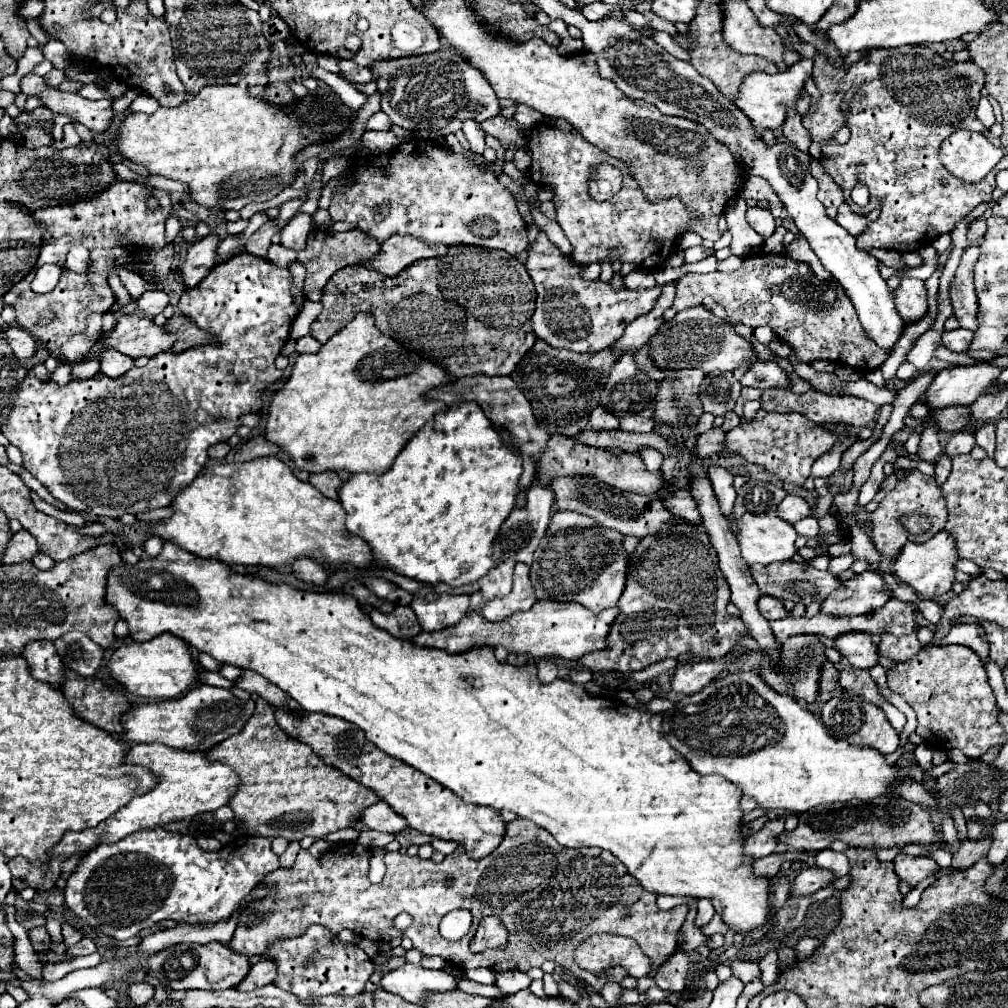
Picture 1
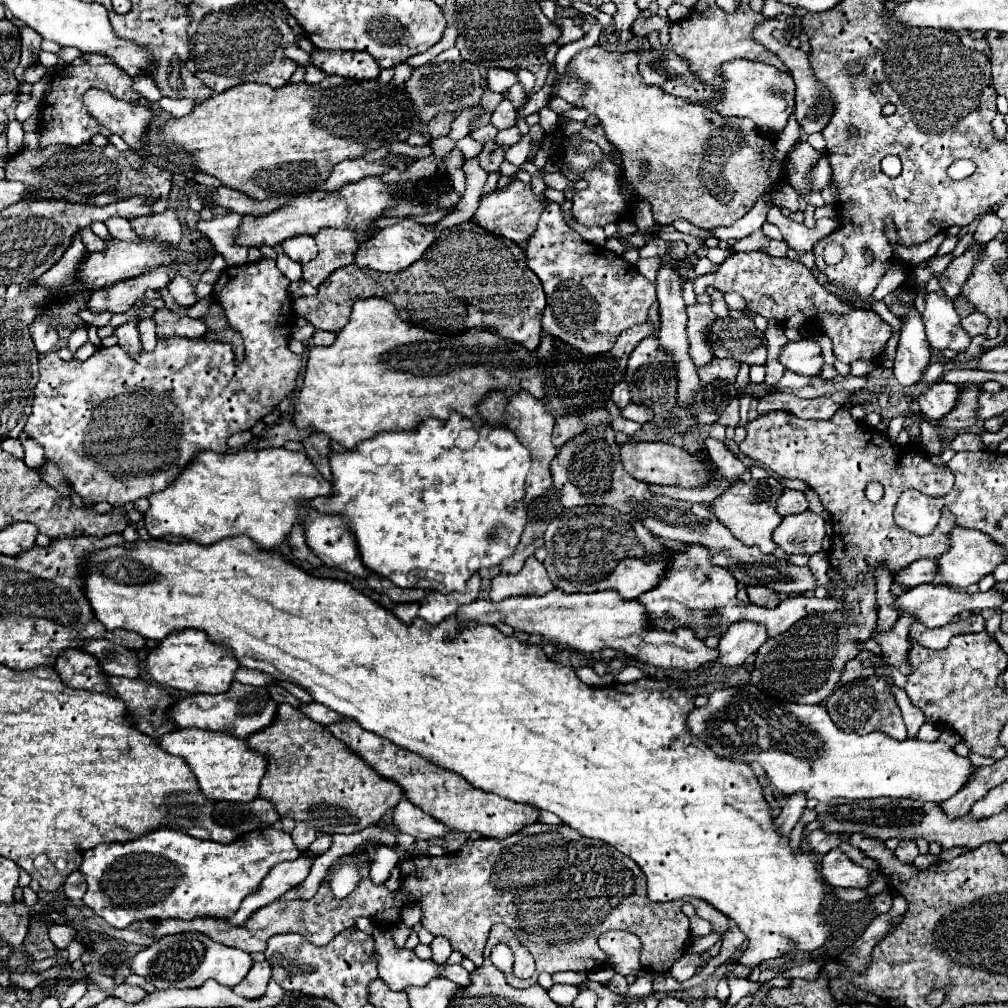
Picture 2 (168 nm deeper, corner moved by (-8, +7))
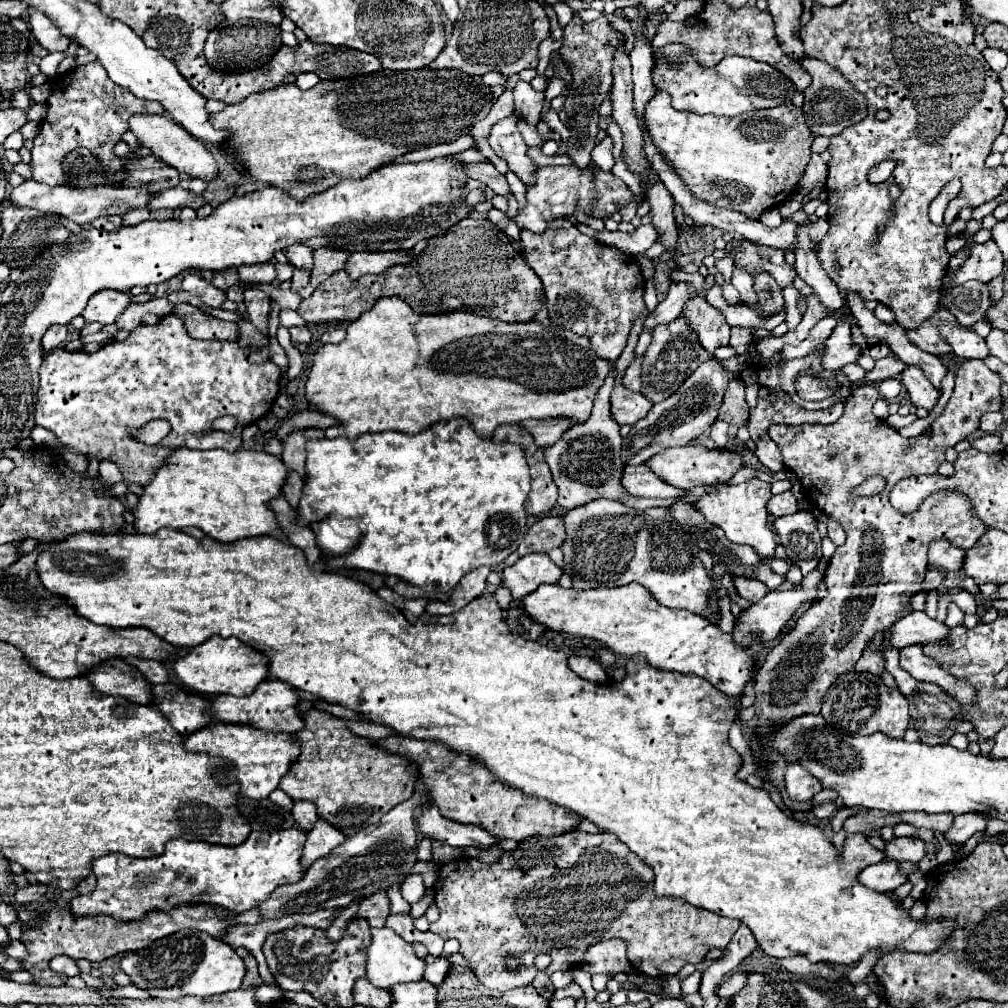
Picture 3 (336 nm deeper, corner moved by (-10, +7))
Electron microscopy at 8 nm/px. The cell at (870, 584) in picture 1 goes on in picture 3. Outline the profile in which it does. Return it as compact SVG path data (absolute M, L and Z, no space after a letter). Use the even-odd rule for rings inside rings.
M934 540L930 544L930 550L928 550L928 568L932 570L938 570L938 572L958 572L960 566L962 566L962 560L964 560L964 550L952 546L948 540Z

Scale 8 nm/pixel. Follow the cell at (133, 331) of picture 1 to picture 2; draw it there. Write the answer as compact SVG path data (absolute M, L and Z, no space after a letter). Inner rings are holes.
M160 308L154 314L156 336L184 336L184 338L202 338L208 328L202 320L180 316L168 308Z

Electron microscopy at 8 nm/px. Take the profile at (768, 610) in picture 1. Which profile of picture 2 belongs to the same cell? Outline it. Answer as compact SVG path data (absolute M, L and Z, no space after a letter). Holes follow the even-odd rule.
M748 586L746 588L748 592L748 598L752 604L756 606L766 606L766 608L776 608L780 604L780 598L778 594L774 594L770 588L766 586Z

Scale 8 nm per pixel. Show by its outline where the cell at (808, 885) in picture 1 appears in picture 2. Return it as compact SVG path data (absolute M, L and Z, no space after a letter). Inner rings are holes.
M832 848L820 864L822 876L836 888L866 888L872 882L872 874L854 864L840 848Z

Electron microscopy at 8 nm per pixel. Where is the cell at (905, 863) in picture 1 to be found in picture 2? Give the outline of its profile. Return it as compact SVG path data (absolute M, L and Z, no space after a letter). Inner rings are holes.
M900 840L898 848L894 850L894 856L896 856L900 862L904 862L904 864L914 862L914 858L918 856L918 846L916 846L916 842L914 842L914 840Z

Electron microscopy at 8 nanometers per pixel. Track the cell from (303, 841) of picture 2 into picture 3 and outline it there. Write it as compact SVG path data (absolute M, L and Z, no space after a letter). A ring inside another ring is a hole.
M294 802L294 808L292 808L292 816L294 820L298 822L298 826L304 830L304 832L310 832L318 820L316 816L316 806L312 802Z

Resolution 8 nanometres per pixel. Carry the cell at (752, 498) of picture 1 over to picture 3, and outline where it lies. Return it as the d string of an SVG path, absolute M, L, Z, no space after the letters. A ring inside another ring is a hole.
M748 480L738 486L718 486L714 492L700 498L694 506L706 516L710 524L716 524L724 530L726 538L736 544L752 546L760 556L772 558L776 548L776 534L770 530L770 514L766 512L766 502L770 500L770 484L762 480Z

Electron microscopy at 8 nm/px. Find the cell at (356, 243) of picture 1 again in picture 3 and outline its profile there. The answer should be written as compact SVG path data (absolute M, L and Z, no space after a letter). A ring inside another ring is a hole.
M320 248L314 252L314 268L312 268L312 278L310 282L314 284L314 288L318 288L330 274L334 274L336 270L342 270L346 264L348 252L340 252L336 248Z

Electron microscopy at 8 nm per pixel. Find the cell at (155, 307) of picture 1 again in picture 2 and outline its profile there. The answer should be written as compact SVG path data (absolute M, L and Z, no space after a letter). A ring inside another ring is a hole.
M176 274L174 280L170 280L168 284L168 290L172 294L172 298L180 304L180 306L194 306L198 302L198 296L196 296L196 290L194 286L190 284L188 278Z

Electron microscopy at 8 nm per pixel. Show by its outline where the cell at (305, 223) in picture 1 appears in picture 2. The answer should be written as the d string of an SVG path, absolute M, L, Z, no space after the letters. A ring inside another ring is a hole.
M296 236L296 238L290 238L286 242L282 242L282 250L286 256L290 256L292 260L300 262L300 264L306 264L310 262L318 248L316 248L316 242L312 236Z

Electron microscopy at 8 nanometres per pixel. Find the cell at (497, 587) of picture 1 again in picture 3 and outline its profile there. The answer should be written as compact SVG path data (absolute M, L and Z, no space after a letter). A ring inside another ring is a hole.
M544 516L530 526L522 544L518 546L518 554L526 556L532 552L550 552L552 548L558 548L564 540L566 540L566 532L562 518Z

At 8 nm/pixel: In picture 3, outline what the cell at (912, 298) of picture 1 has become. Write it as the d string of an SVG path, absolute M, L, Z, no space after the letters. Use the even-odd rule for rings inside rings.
M940 320L938 332L946 340L946 344L950 344L952 352L960 358L986 358L988 356L984 338L980 338L972 328L956 326L952 322Z

